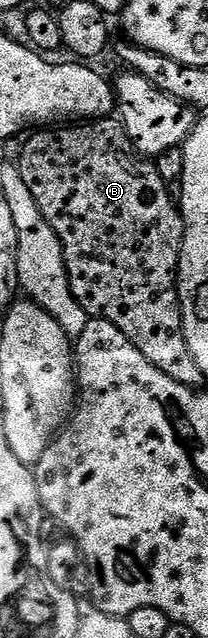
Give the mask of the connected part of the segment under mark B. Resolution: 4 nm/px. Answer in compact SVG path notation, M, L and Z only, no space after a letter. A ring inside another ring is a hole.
M83 122L78 126L55 126L28 135L17 167L41 214L60 239L73 298L91 318L108 320L117 326L151 364L162 365L163 358L173 358L186 349L178 286L183 217L176 201L175 204L171 201L171 192L162 174L151 165L154 163L115 148L118 138L95 126Z

